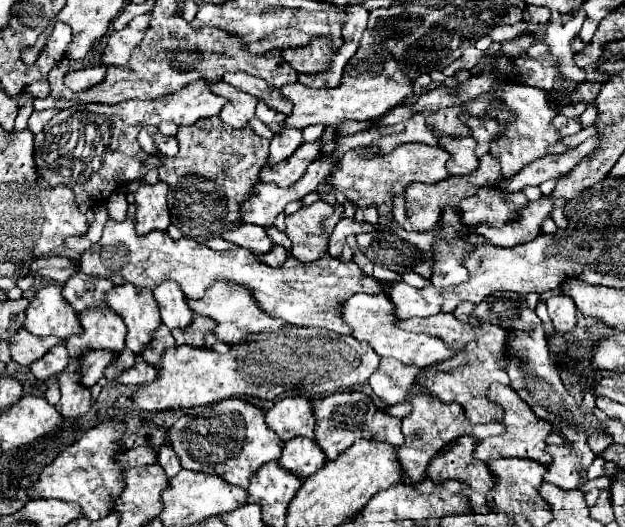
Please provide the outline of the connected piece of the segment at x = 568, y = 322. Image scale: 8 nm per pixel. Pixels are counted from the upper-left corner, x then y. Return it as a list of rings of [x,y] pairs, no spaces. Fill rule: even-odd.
[[[567,295],[551,297],[547,301],[547,309],[549,309],[549,317],[553,319],[555,331],[559,331],[559,333],[569,333],[579,321],[577,307],[575,307],[573,299],[569,299]]]

